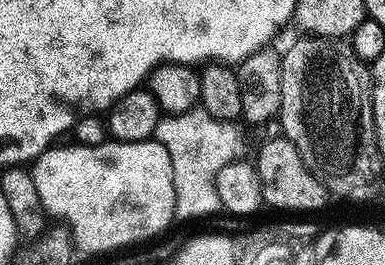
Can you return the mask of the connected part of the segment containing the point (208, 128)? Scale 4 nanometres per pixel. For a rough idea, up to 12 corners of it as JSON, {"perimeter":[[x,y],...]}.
{"perimeter":[[204,108],[163,116],[175,218],[223,208],[217,177],[242,145]]}

